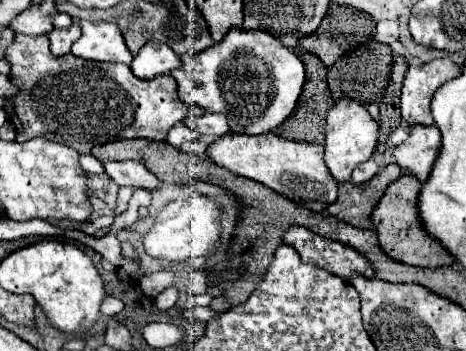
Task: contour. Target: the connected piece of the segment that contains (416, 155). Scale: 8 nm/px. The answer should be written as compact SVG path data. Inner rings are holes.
M412 126L408 140L394 148L394 162L412 172L420 182L426 182L428 172L440 150L440 132L436 126Z

